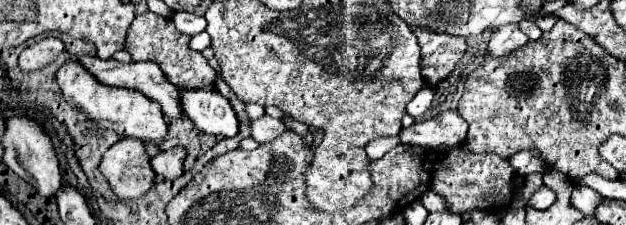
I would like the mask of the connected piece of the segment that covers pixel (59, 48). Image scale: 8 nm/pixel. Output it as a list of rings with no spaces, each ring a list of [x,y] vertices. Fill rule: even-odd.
[[[57,37],[39,39],[33,45],[29,45],[27,49],[23,49],[23,53],[19,55],[19,67],[25,73],[43,69],[49,63],[53,63],[63,51],[65,51],[65,45],[61,39],[57,39]]]

